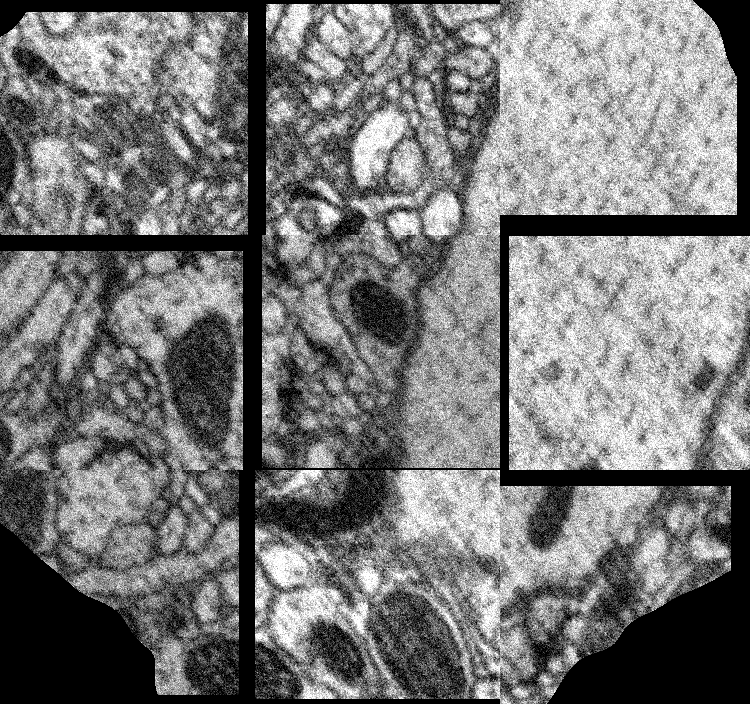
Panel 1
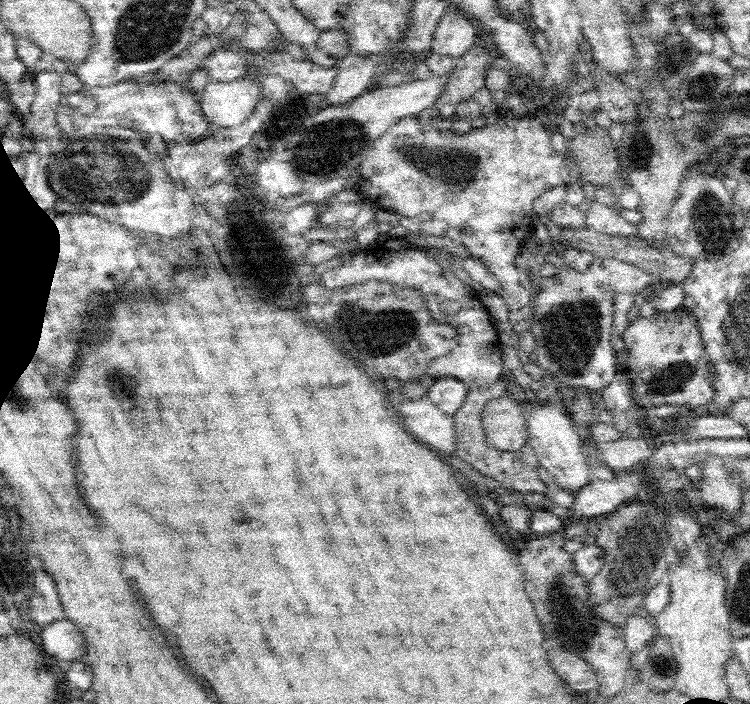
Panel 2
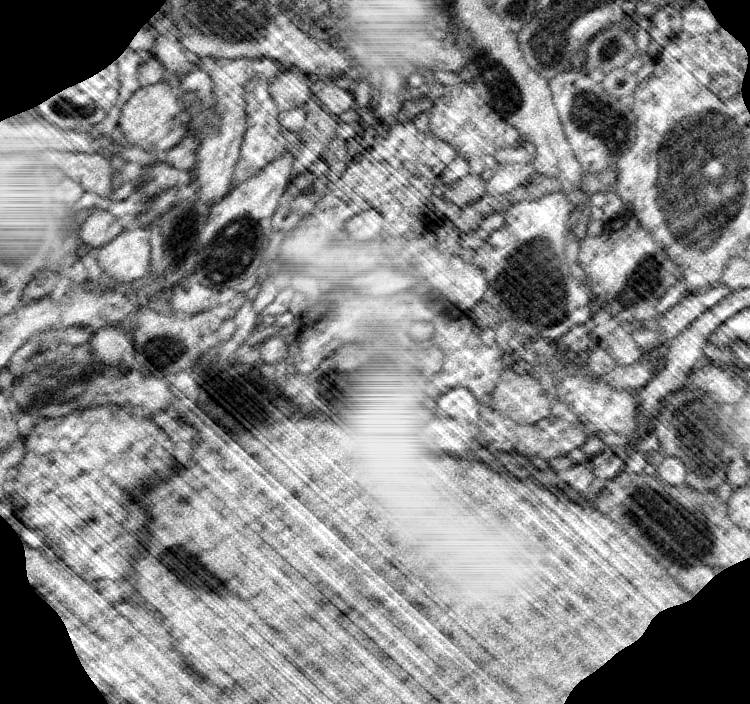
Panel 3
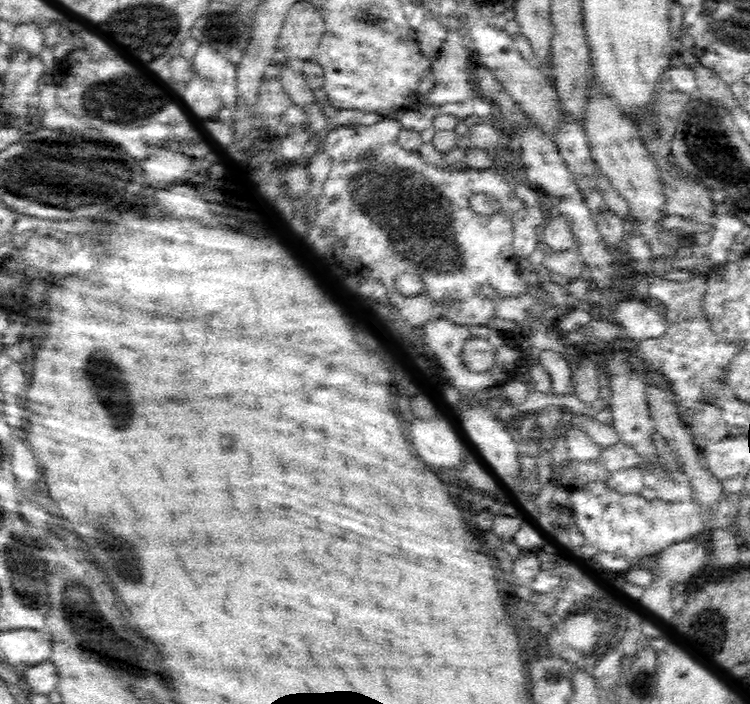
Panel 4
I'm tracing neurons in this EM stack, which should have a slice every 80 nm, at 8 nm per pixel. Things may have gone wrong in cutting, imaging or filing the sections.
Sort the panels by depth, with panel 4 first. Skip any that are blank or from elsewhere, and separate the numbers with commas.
4, 1, 2, 3

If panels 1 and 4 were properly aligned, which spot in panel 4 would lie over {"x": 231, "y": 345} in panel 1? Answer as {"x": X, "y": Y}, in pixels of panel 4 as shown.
{"x": 413, "y": 255}

